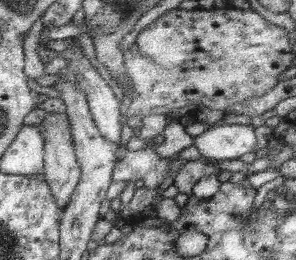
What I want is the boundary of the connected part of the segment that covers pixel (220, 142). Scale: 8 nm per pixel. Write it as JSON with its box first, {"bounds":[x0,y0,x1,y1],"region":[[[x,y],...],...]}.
{"bounds":[194,124,257,162],"region":[[[227,124],[209,127],[196,136],[194,146],[206,160],[217,162],[241,158],[245,152],[253,152],[257,140],[253,126]]]}

